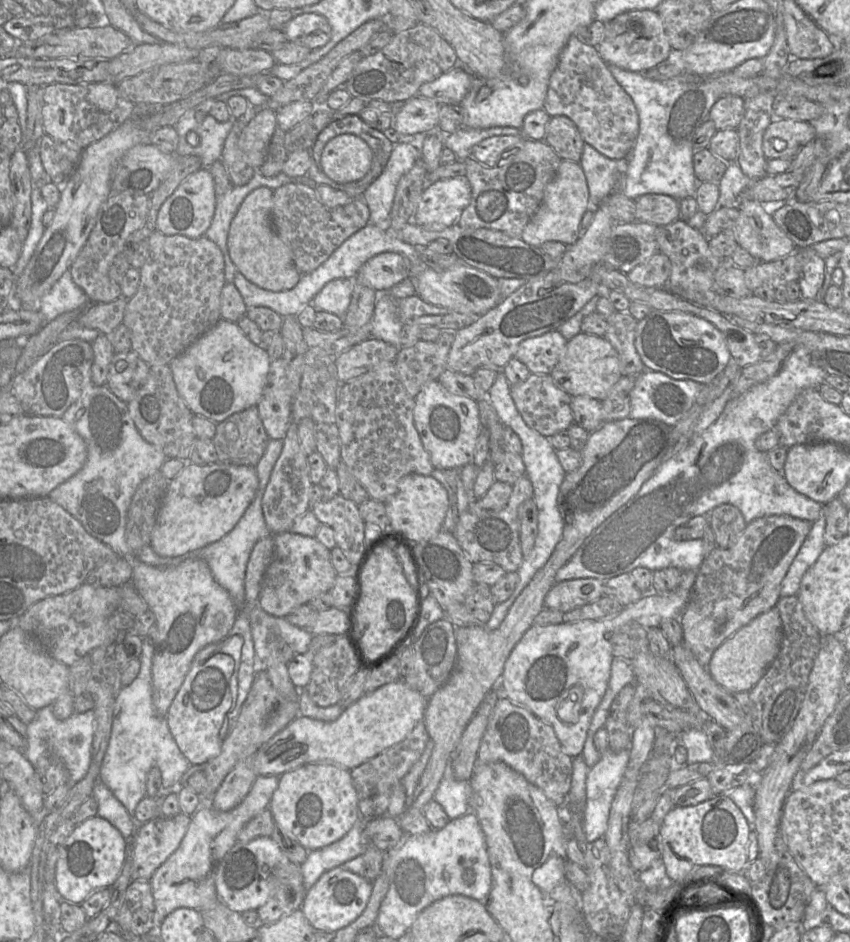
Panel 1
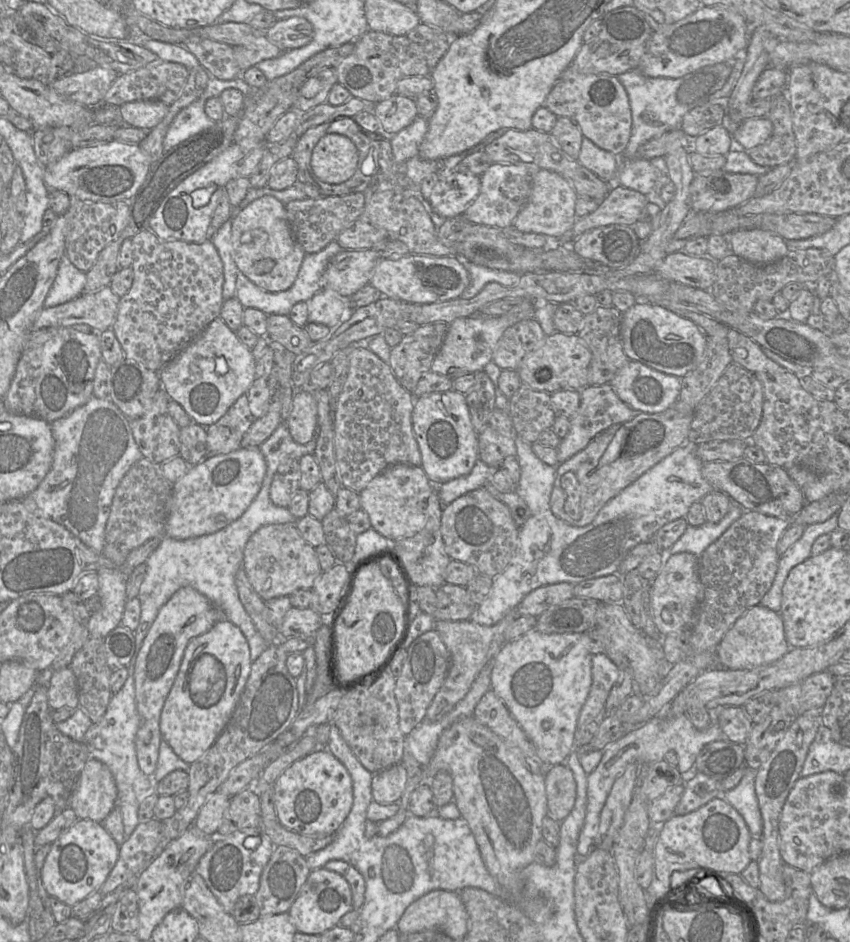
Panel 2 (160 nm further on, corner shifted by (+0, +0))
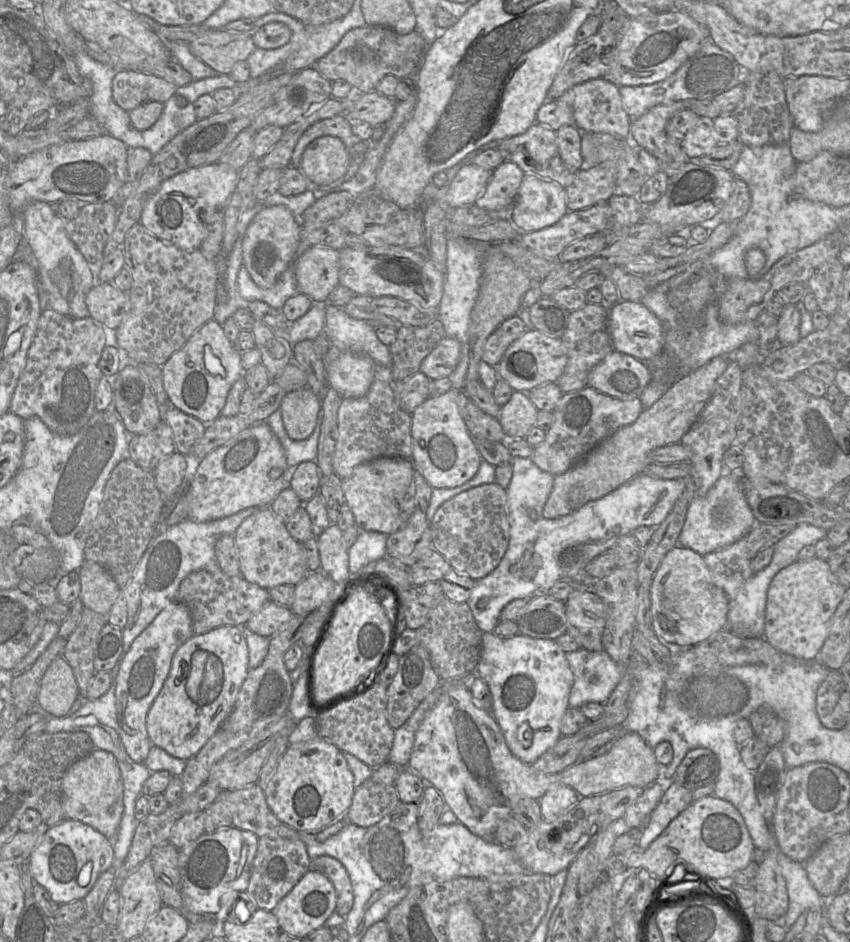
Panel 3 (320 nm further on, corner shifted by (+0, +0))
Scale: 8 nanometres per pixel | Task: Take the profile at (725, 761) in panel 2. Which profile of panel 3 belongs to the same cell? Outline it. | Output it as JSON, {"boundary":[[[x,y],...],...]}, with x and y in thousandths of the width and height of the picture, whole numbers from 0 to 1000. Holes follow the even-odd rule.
{"boundary":[[[816,794],[808,798],[796,814],[792,830],[816,839],[840,831],[847,820],[845,804],[832,794]]]}

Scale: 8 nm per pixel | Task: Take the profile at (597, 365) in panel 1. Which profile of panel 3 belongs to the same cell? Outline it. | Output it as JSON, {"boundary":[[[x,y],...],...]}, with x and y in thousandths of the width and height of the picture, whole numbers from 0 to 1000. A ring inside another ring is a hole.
{"boundary":[[[631,349],[620,350],[594,373],[581,390],[588,402],[594,403],[605,415],[622,416],[641,407],[653,407],[667,386],[667,376],[659,359],[645,357]]]}

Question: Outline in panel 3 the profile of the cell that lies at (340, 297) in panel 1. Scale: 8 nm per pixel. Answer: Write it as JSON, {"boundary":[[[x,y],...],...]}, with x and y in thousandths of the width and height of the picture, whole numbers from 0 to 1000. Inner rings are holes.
{"boundary":[[[368,322],[355,337],[341,343],[340,364],[344,367],[356,361],[369,361],[381,351],[382,322]]]}

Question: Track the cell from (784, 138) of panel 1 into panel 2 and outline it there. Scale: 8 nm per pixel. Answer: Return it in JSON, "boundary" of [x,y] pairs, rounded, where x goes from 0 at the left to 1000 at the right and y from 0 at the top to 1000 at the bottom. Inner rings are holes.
{"boundary":[[[886,125],[875,128],[861,142],[864,152],[860,160],[878,160],[901,152],[908,144],[909,133],[904,125]]]}

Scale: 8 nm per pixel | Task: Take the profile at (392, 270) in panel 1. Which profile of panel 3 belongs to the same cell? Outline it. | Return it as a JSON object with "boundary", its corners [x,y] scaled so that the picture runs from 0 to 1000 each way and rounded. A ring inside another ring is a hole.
{"boundary":[[[366,261],[347,274],[345,282],[352,311],[362,314],[368,322],[382,322],[389,309],[399,303],[399,265]]]}

